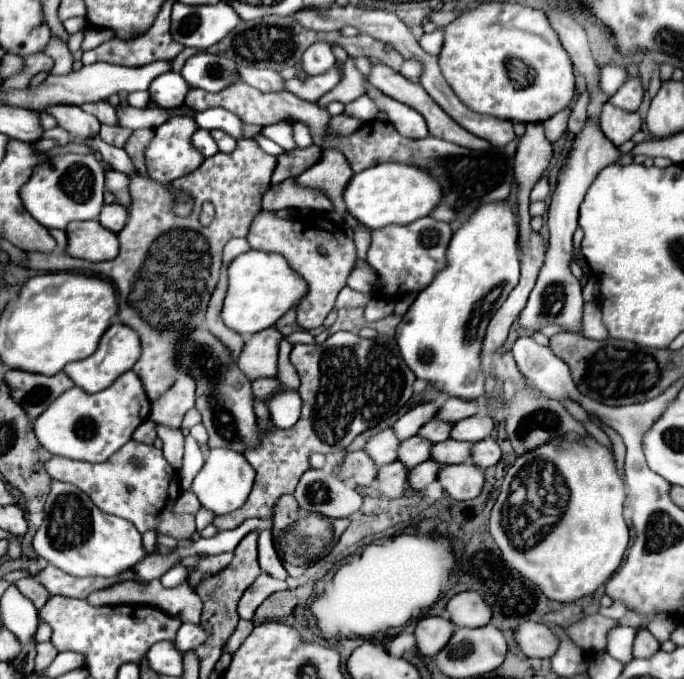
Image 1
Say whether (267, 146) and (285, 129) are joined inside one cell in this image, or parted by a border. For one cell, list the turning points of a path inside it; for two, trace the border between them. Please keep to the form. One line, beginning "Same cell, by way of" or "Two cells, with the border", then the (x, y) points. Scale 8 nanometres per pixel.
Two cells, with the border (263, 135), (287, 151)

